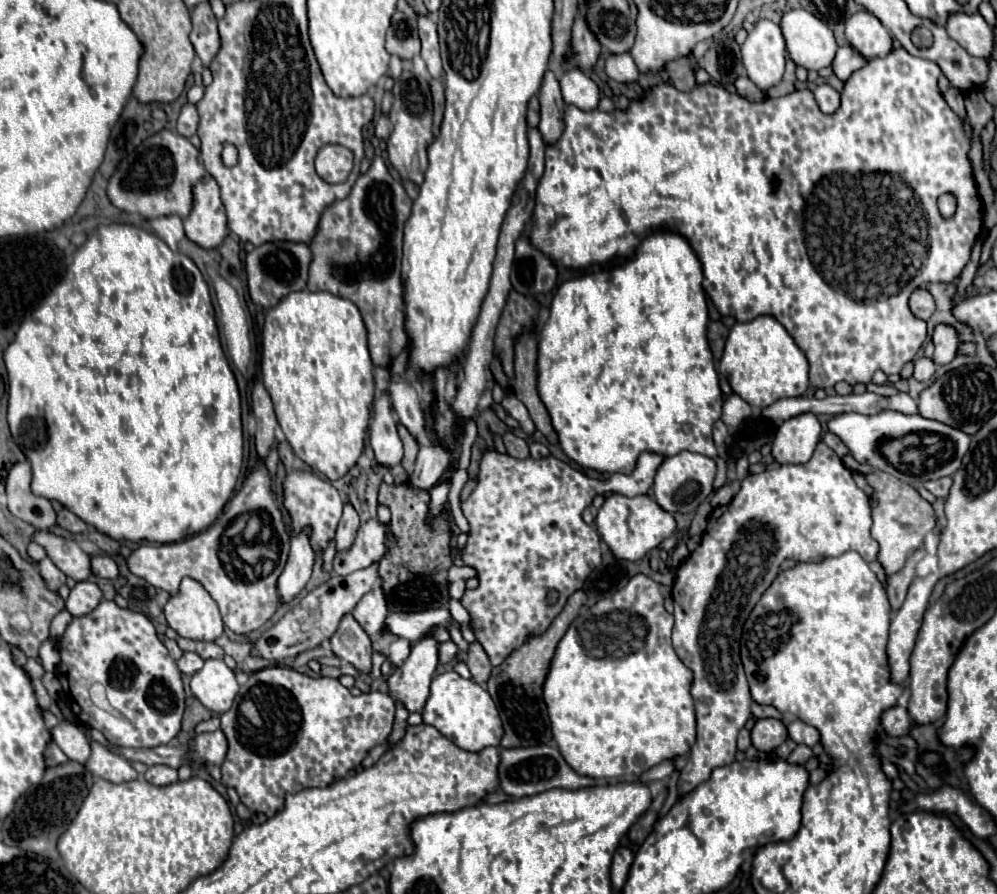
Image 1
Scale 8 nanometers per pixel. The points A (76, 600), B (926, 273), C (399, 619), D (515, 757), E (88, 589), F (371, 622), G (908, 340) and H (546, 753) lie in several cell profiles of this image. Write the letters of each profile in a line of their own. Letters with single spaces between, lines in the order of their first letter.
A E
B G
C
D H
F

